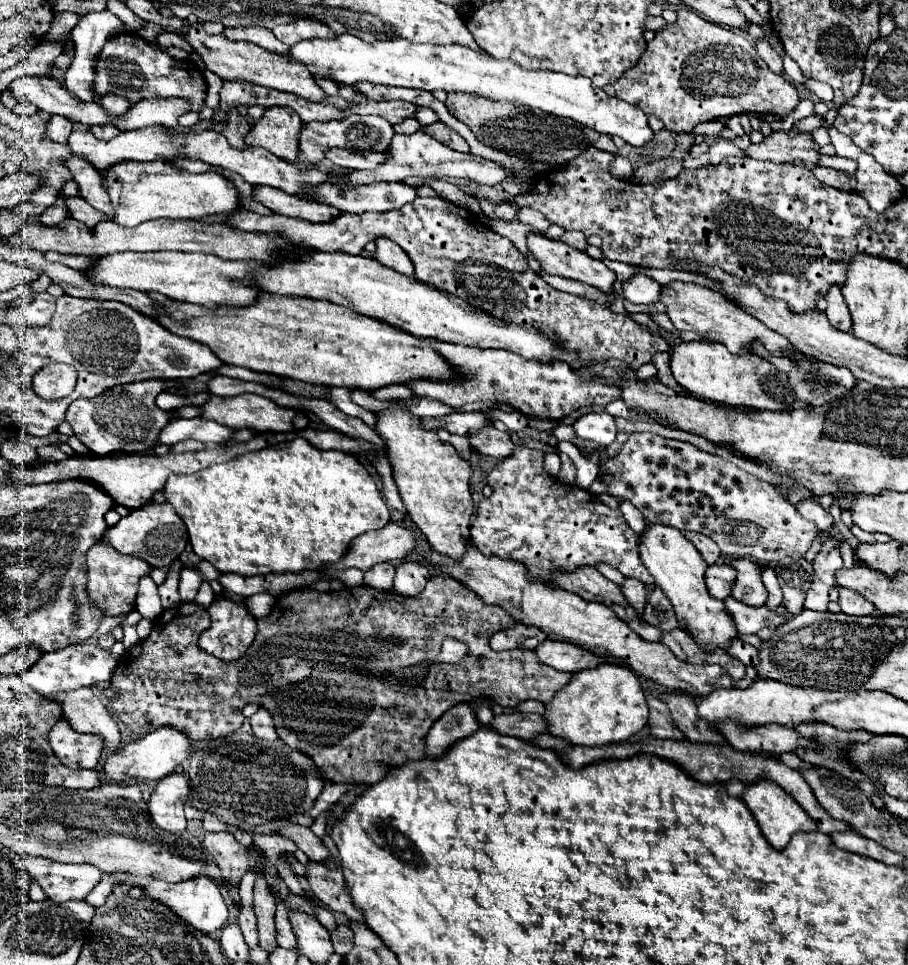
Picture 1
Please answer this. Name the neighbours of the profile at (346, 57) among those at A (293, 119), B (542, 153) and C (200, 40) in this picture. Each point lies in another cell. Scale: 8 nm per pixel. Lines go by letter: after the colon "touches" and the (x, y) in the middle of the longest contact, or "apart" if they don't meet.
A: apart
B: touches (529, 107)
C: touches (299, 63)

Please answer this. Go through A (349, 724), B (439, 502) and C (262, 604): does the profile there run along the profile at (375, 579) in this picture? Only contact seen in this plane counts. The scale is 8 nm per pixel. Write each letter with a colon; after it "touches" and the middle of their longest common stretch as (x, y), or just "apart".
A: touches (377, 589)
B: apart
C: apart

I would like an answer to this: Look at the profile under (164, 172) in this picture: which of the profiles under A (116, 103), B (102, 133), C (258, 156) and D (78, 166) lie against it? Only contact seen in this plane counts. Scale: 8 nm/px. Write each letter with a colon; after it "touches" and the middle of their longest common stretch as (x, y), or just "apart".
A: apart
B: apart
C: touches (137, 161)
D: touches (107, 193)

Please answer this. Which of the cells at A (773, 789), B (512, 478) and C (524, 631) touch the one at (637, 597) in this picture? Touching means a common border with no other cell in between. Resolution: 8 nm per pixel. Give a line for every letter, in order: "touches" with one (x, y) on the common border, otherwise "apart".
A: apart
B: touches (640, 580)
C: apart

